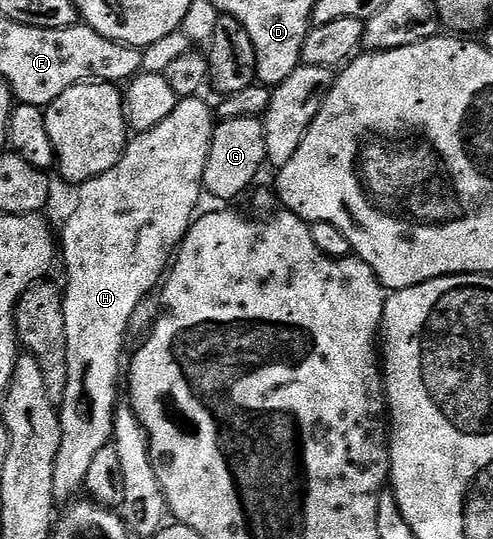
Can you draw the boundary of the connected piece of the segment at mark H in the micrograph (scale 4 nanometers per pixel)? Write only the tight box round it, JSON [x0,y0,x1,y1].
[54,95,217,503]

